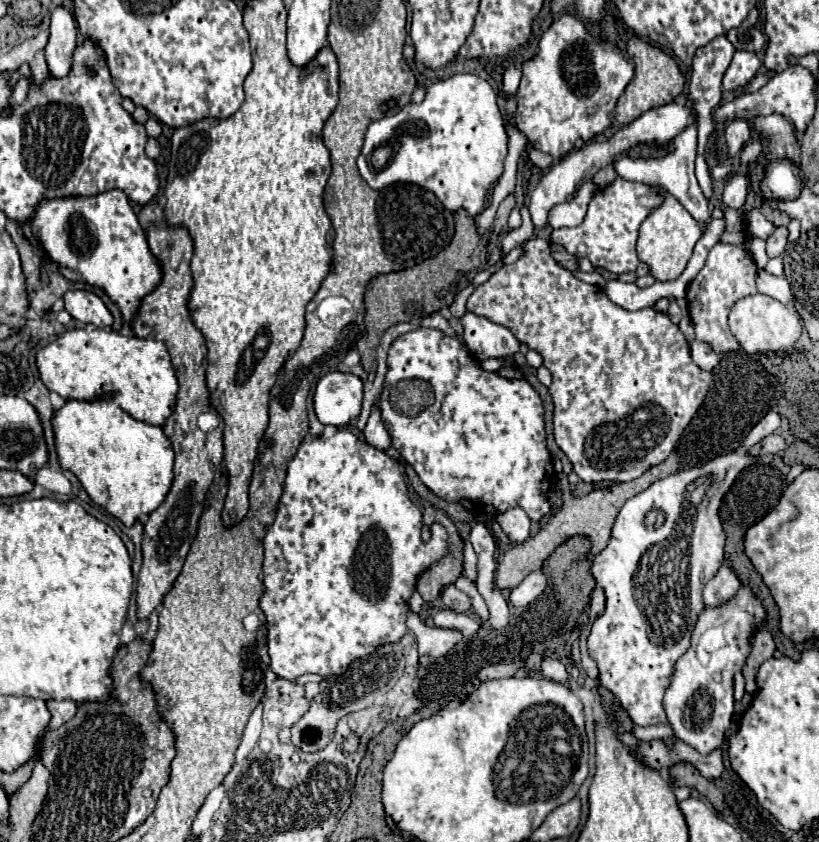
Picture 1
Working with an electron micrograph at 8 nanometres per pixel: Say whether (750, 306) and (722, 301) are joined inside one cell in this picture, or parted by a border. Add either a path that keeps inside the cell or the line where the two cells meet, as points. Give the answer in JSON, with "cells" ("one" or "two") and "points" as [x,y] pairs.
{"cells":"two","points":[[739,348],[739,343],[729,328],[728,317],[730,309],[738,299],[755,295],[757,292]]}

